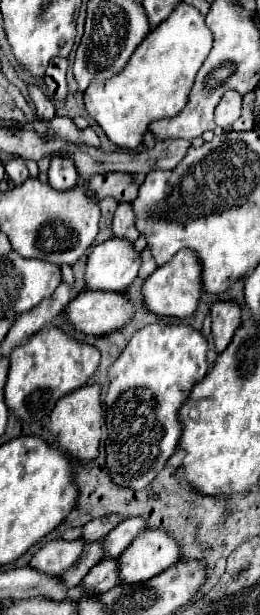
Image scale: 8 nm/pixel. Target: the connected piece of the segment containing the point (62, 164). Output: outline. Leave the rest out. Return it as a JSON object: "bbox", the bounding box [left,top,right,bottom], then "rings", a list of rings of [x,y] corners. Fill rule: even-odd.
{"bbox":[48,157,78,189],"rings":[[[52,157],[50,169],[48,169],[48,183],[54,189],[70,189],[78,181],[78,171],[74,169],[74,161],[70,157]]]}

